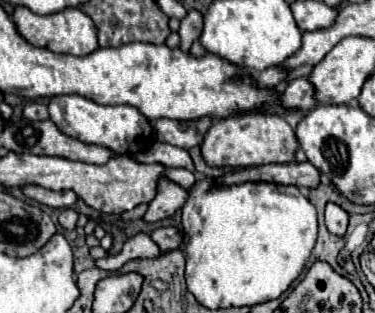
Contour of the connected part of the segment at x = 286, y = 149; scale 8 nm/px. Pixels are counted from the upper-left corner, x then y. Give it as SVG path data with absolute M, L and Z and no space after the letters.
M248 112L242 116L228 116L216 120L208 130L200 150L206 164L210 166L246 168L246 166L292 162L294 152L298 150L298 140L292 126L280 114Z

